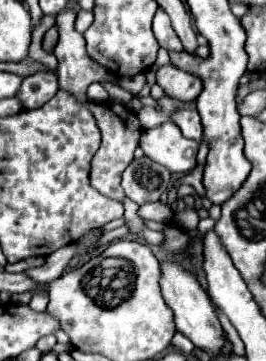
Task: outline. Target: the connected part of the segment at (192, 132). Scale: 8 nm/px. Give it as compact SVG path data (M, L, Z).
M188 106L188 108L182 108L182 110L176 110L172 114L172 122L182 130L182 134L190 140L202 140L204 136L204 128L200 124L200 116L196 112L196 108Z

